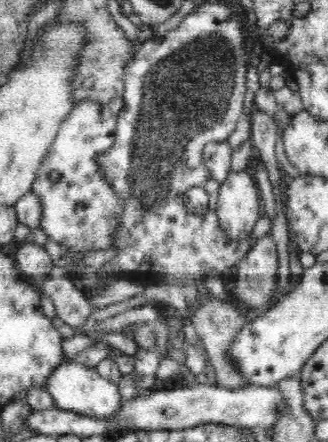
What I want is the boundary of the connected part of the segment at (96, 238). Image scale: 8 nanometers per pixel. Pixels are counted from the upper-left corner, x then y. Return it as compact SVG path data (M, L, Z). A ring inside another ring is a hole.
M80 100L73 105L70 113L62 120L57 137L42 161L35 182L31 189L38 194L42 202L42 217L40 227L48 239L65 245L75 254L77 265L84 264L82 251L108 249L115 240L119 217L121 216L122 200L114 193L112 186L104 181L99 170L97 157L112 149L116 141L117 116L110 110L108 104L100 104L94 100Z

